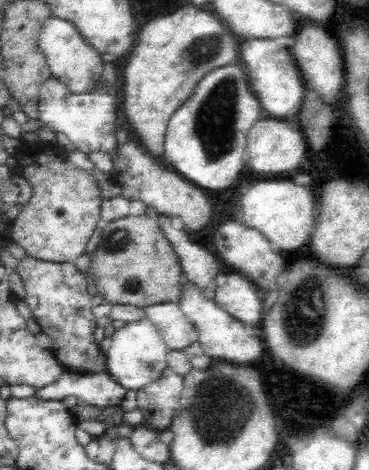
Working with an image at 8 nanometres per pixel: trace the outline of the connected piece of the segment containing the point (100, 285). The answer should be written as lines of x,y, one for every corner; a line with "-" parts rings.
148,213
140,216
124,216
112,222
103,223
97,252
91,255
90,265
86,272
90,284
98,288
98,293
104,297
104,302
110,304
132,304
146,307
160,302
176,303
184,286
181,264
174,253
168,238
163,234
156,219

